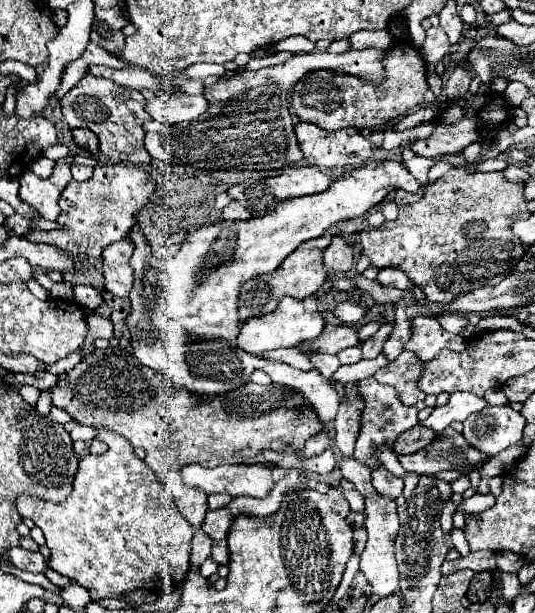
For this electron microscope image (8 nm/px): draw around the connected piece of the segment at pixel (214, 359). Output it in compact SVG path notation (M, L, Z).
M396 160L366 162L362 168L344 172L328 190L282 200L262 218L250 218L246 222L220 218L212 224L194 224L172 260L150 256L146 238L136 224L130 232L130 240L134 242L134 256L130 258L134 270L134 284L130 290L132 314L126 318L132 354L144 366L162 374L170 392L186 388L200 400L204 396L220 396L240 388L256 370L270 372L278 378L292 378L292 386L304 394L318 418L328 424L338 412L338 396L334 386L318 370L302 372L284 362L266 360L262 356L252 358L252 354L234 346L240 326L240 288L258 274L274 272L292 250L310 238L322 236L328 226L362 216L372 206L380 204L392 190L401 188L416 193L420 187Z

